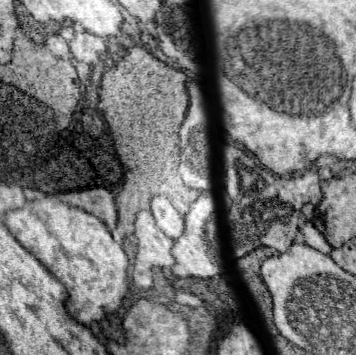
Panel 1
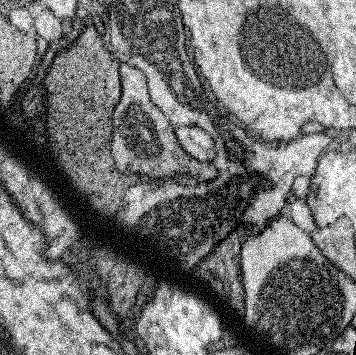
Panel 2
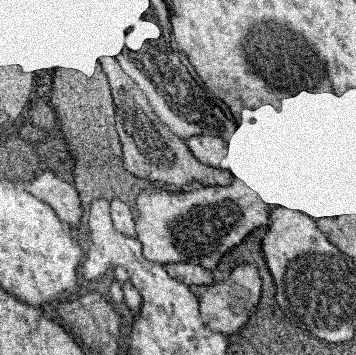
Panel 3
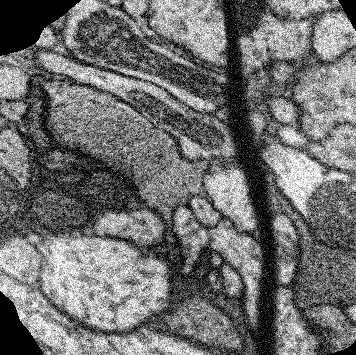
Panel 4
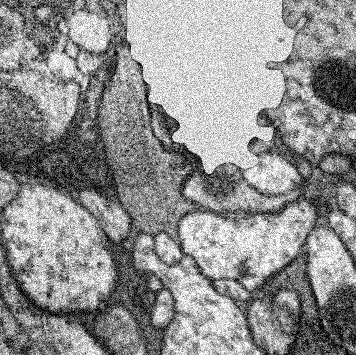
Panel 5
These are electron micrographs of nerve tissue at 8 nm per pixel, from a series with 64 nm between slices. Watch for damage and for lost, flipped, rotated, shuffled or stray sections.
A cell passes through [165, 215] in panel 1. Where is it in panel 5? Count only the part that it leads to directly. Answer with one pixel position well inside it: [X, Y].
[171, 254]

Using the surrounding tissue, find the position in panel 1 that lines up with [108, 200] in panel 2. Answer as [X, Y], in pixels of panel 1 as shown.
[177, 208]

